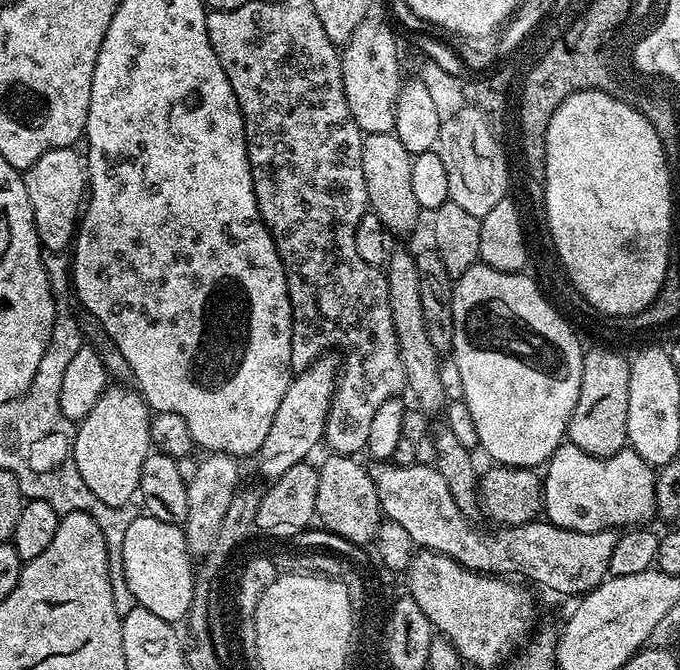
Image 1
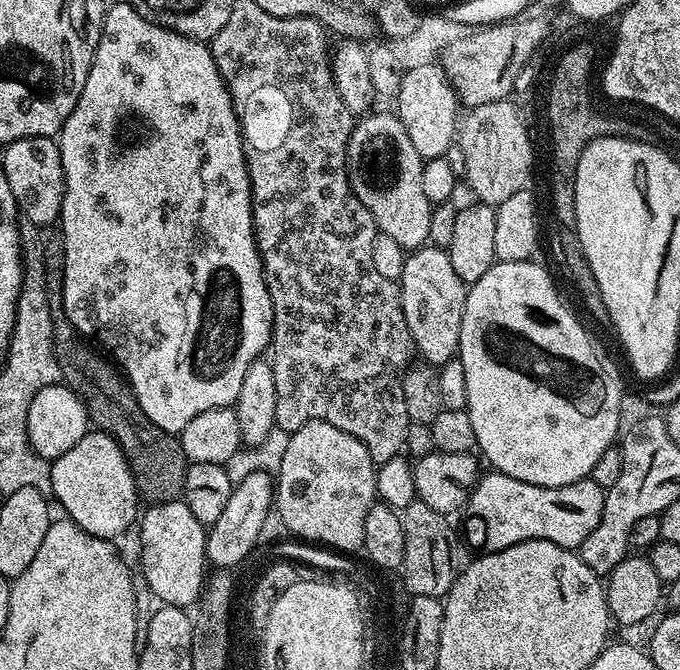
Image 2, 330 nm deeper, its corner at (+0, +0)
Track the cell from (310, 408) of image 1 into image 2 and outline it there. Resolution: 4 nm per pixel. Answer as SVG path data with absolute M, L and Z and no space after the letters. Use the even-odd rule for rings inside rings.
M256 472L246 476L242 482L238 482L230 494L230 502L226 502L226 510L218 517L218 522L214 522L207 529L206 535L206 554L208 555L208 564L212 568L234 567L243 565L248 555L256 548L256 543L260 540L260 535L264 532L264 523L274 512L274 476L270 472Z

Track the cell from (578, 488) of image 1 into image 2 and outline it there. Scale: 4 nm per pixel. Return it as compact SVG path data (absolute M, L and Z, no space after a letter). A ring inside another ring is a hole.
M488 470L477 479L464 503L464 536L469 546L477 548L475 551L480 554L506 550L527 540L545 540L576 550L590 538L590 530L598 526L605 495L606 489L590 478L557 488L543 488Z

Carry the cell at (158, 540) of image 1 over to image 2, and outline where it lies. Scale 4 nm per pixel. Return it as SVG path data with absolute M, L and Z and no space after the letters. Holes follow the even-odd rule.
M179 499L167 500L164 504L152 504L145 512L143 509L138 520L139 528L140 568L148 583L147 591L162 598L164 605L172 604L175 608L187 610L190 602L199 595L206 577L208 537L205 525L200 524L198 518L190 514L190 506Z

